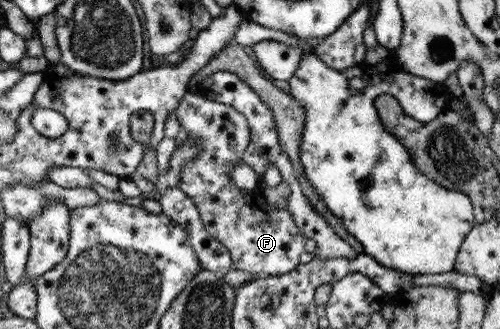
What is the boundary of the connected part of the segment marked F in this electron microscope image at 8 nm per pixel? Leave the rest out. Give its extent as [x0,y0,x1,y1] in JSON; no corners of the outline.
[174,92,305,277]

